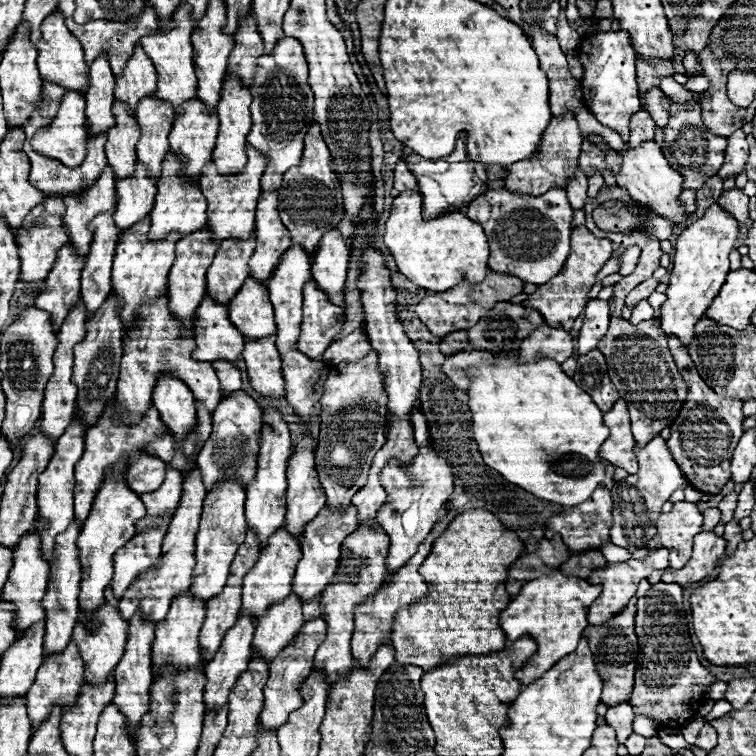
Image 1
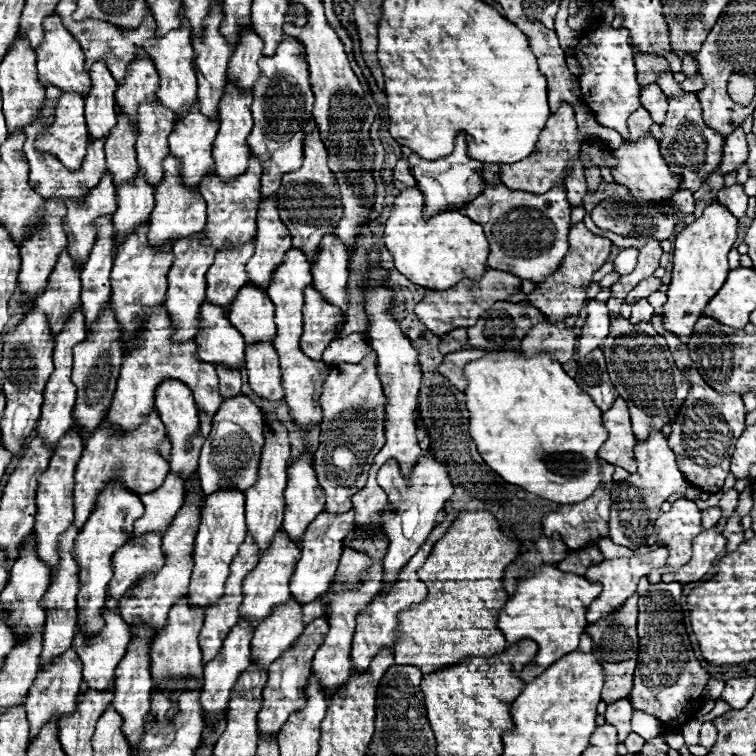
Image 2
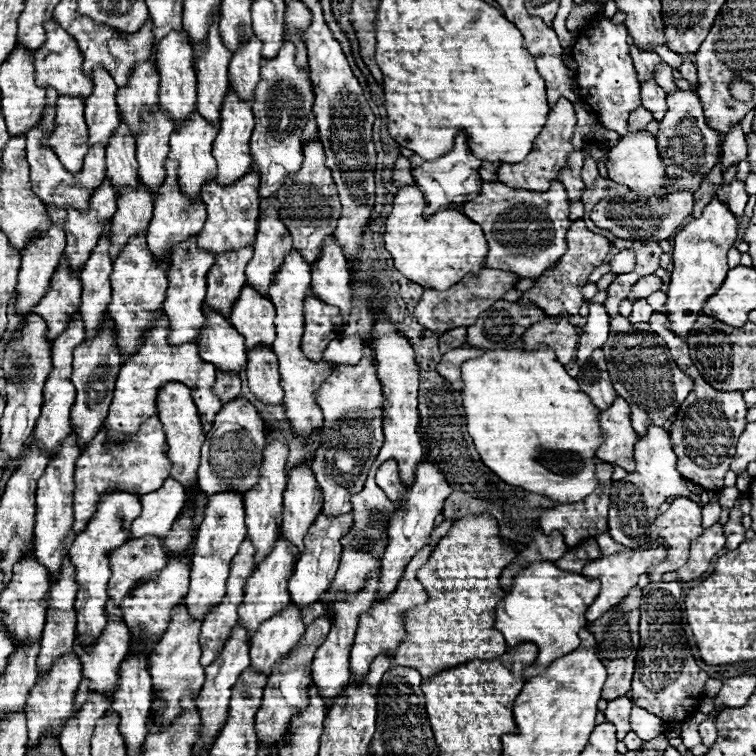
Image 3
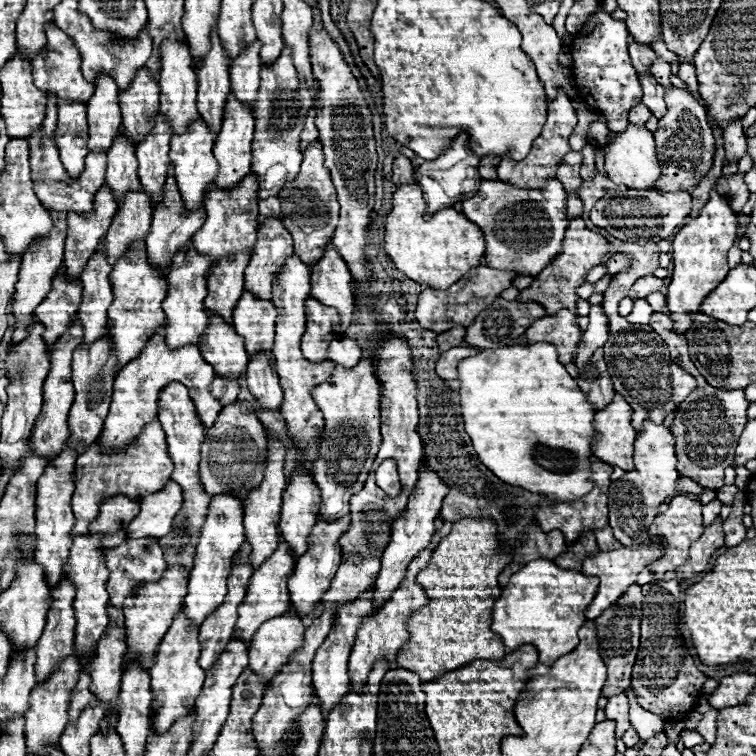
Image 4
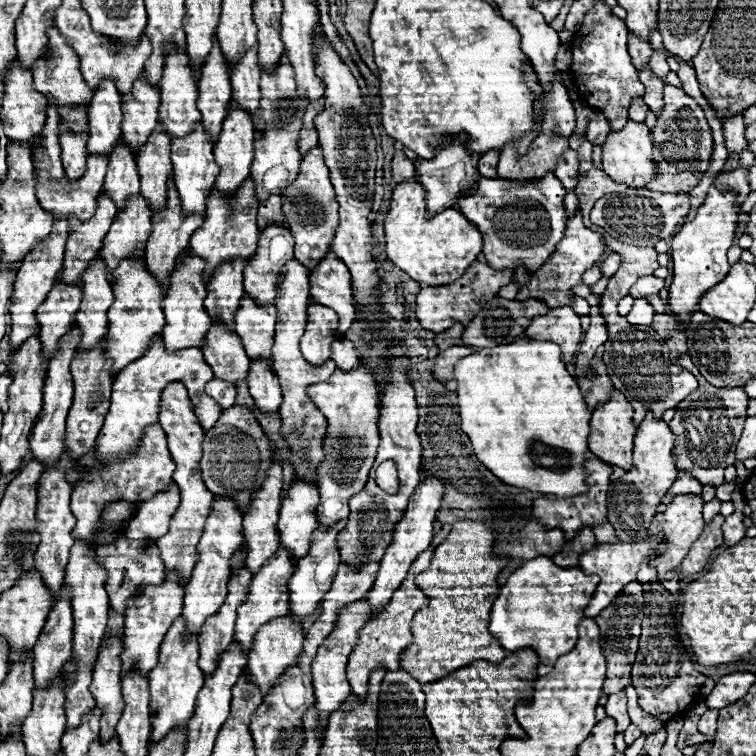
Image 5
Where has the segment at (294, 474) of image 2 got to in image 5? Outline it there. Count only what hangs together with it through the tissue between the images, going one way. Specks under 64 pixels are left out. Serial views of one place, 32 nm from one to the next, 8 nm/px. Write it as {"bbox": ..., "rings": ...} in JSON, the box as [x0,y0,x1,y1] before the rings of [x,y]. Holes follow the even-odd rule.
{"bbox":[278,484,318,560],"rings":[[[292,484],[286,492],[280,508],[278,534],[280,544],[292,552],[296,560],[308,556],[312,534],[318,526],[316,504],[318,488],[308,488],[308,484]]]}

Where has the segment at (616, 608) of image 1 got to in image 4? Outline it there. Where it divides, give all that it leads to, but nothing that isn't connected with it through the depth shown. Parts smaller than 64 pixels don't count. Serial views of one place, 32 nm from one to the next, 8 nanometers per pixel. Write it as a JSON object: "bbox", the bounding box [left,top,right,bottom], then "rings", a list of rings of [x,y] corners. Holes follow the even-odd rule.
{"bbox":[582,544,664,620],"rings":[[[636,544],[636,546],[620,546],[620,548],[614,548],[614,550],[600,550],[592,556],[586,556],[584,562],[582,562],[582,572],[600,578],[598,592],[596,592],[594,600],[590,602],[590,606],[584,612],[586,618],[594,620],[596,616],[600,616],[600,612],[604,612],[604,608],[612,606],[612,602],[616,602],[626,592],[626,588],[636,582],[636,574],[644,566],[648,566],[652,560],[658,560],[662,556],[662,552],[664,550],[656,548],[656,544]],[[648,552],[652,552],[654,556],[646,556]]]}

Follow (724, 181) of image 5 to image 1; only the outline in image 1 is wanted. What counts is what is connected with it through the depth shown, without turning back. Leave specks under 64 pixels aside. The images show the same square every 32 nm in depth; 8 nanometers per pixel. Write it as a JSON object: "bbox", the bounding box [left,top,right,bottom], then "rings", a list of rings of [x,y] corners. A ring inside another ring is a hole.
{"bbox":[718,188,748,222],"rings":[[[732,188],[732,190],[724,190],[718,198],[718,204],[728,210],[738,222],[744,222],[748,218],[748,196],[742,194],[742,190]]]}

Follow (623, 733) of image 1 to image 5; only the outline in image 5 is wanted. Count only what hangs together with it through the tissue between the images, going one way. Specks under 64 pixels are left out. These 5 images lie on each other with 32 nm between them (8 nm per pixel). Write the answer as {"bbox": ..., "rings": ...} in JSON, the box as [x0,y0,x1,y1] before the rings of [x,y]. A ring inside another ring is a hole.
{"bbox":[606,690,630,732],"rings":[[[620,690],[616,694],[610,694],[608,696],[608,702],[606,702],[606,714],[616,718],[618,722],[618,732],[624,732],[630,724],[630,718],[628,718],[628,706],[626,706],[626,692]]]}

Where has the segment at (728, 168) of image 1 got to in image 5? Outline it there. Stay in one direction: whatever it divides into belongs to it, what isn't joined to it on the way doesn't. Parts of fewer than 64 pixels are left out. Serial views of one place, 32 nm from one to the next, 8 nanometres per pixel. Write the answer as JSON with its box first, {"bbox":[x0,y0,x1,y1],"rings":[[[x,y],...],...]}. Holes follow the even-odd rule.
{"bbox":[722,114,746,152],"rings":[[[734,114],[722,120],[724,124],[724,138],[726,146],[730,152],[742,152],[746,148],[746,138],[744,138],[744,118],[742,114]]]}

